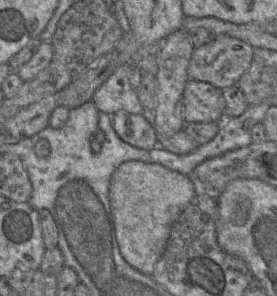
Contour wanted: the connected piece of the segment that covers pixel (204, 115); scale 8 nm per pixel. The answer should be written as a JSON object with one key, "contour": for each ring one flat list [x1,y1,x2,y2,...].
{"contour":[[190,78,183,93,183,117,186,123,221,121,224,118,222,90]]}

